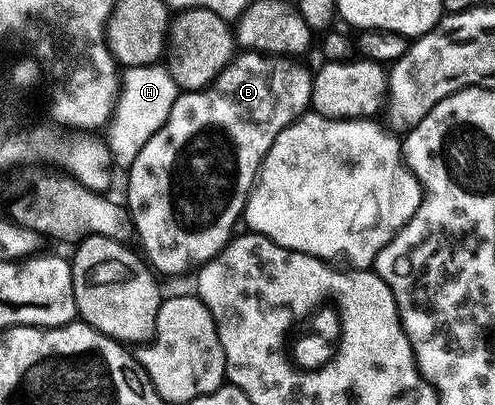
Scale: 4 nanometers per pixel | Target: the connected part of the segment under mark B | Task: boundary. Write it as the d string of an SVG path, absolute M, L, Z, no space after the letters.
M239 53L209 88L179 93L168 120L140 148L140 156L128 168L130 179L126 182L124 202L132 230L138 233L141 253L159 275L182 274L189 266L201 267L230 241L232 224L243 217L254 179L276 136L307 113L310 106L314 80L311 71L298 64L285 56Z

